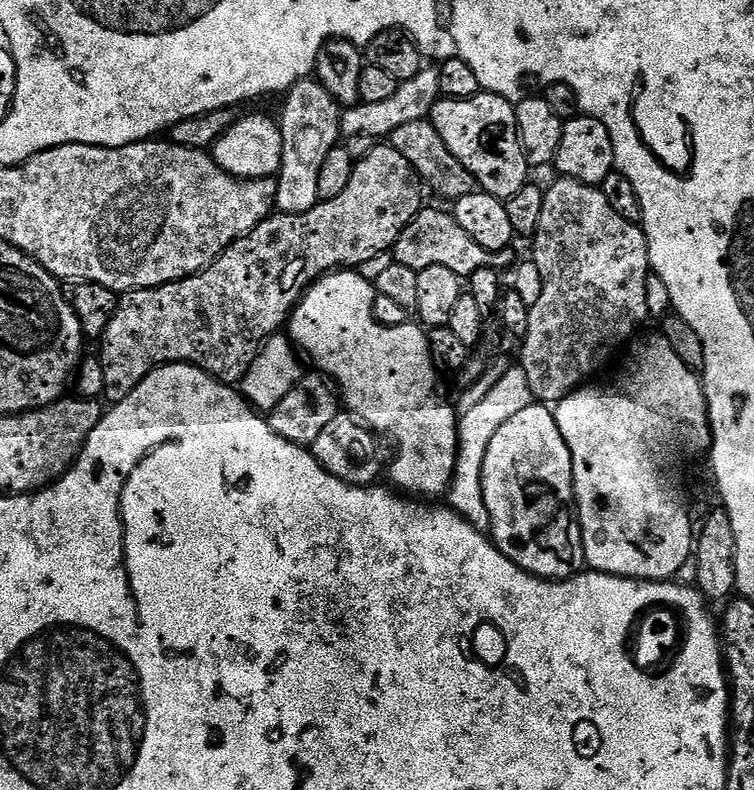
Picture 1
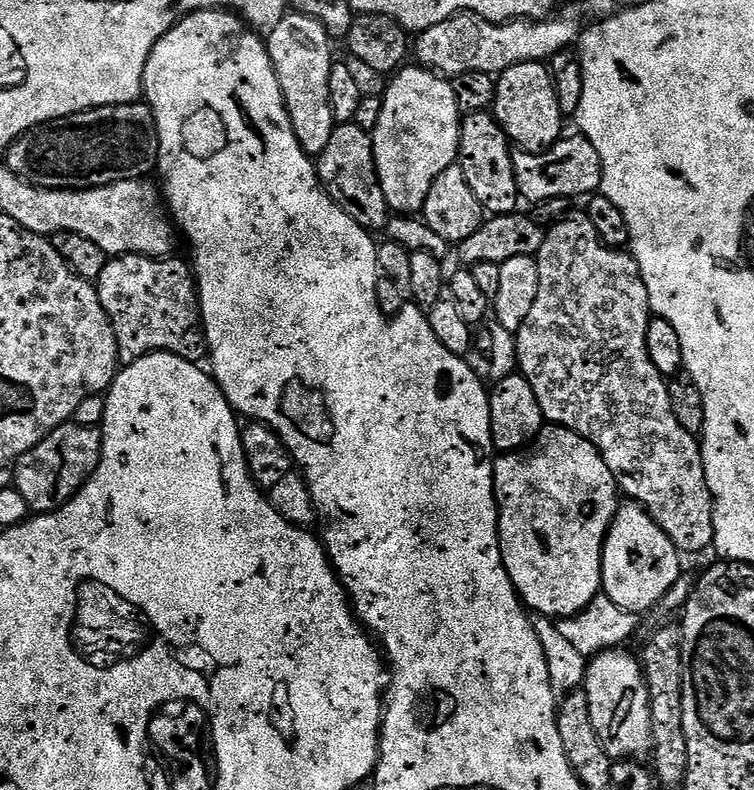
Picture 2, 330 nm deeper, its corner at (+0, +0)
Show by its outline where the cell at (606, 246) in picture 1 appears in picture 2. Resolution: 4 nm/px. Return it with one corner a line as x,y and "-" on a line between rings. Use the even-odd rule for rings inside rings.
569,211
563,220
557,220
545,231
542,246
535,254
538,266
538,298
534,298
534,306
530,310
526,322
515,332
517,344
517,364
519,375
530,382
534,395
538,397
538,406
542,406
542,414
549,425
568,428
582,438
586,438
602,454
606,466
610,466
610,474
614,474
616,487
629,501
641,504
648,513
662,526
662,530
679,548
681,553
704,552
713,547
714,514
712,513
712,495
706,482
704,456
700,453
700,440
692,436
682,426
678,426
678,418
674,418
674,410
670,406
668,380
656,369
654,362
650,362
650,354
646,350
646,330
650,319
646,282
640,273
638,262
624,250
617,250
603,244
598,238
598,230
590,222
587,211

